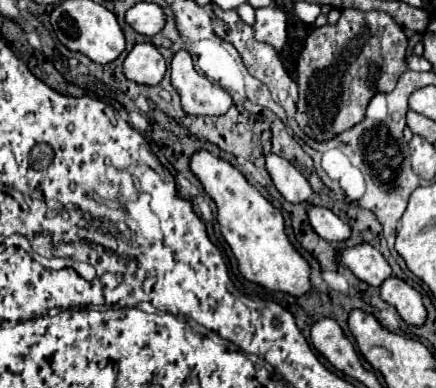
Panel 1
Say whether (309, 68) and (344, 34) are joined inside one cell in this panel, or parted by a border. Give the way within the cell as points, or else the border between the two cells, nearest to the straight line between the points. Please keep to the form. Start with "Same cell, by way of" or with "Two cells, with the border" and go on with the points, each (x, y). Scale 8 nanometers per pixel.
Same cell, by way of (335, 60)

